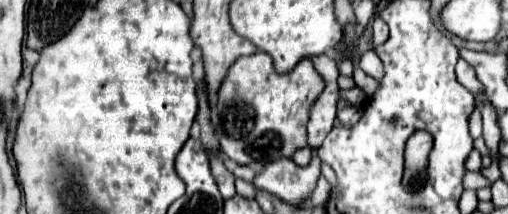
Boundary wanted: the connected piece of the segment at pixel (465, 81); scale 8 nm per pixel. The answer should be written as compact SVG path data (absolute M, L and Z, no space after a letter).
M458 59L456 79L458 79L472 95L480 95L480 81L476 79L476 75L472 73L472 69L468 67L468 63L466 63L464 59Z

